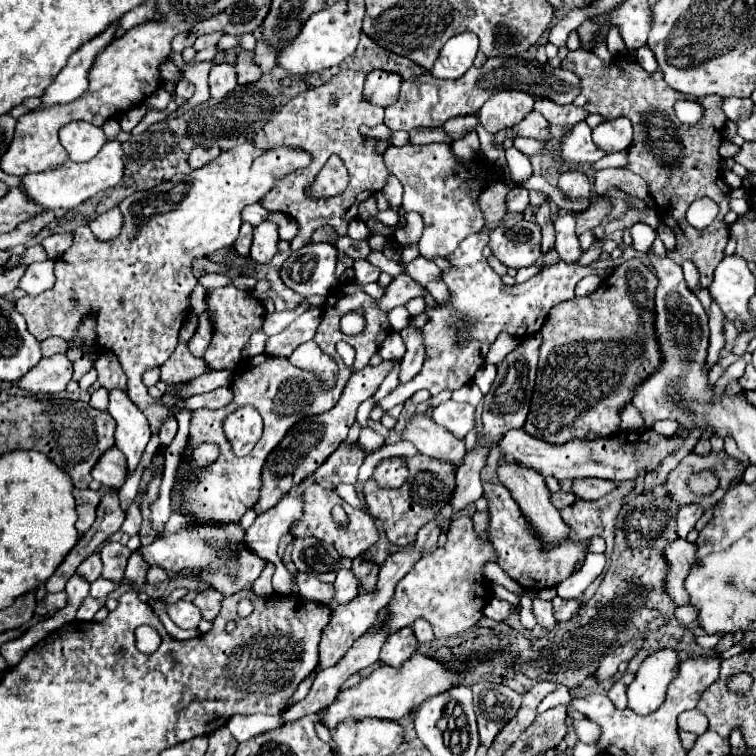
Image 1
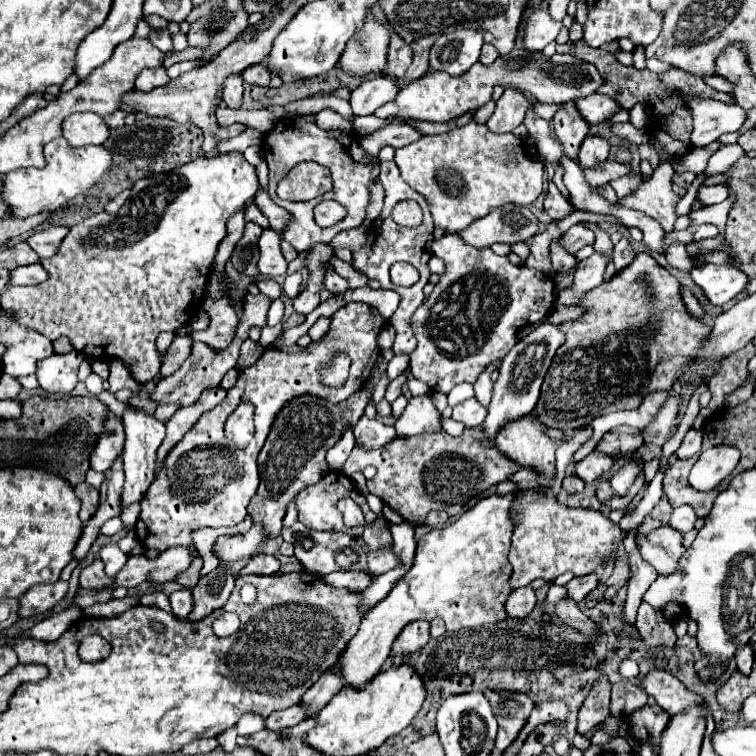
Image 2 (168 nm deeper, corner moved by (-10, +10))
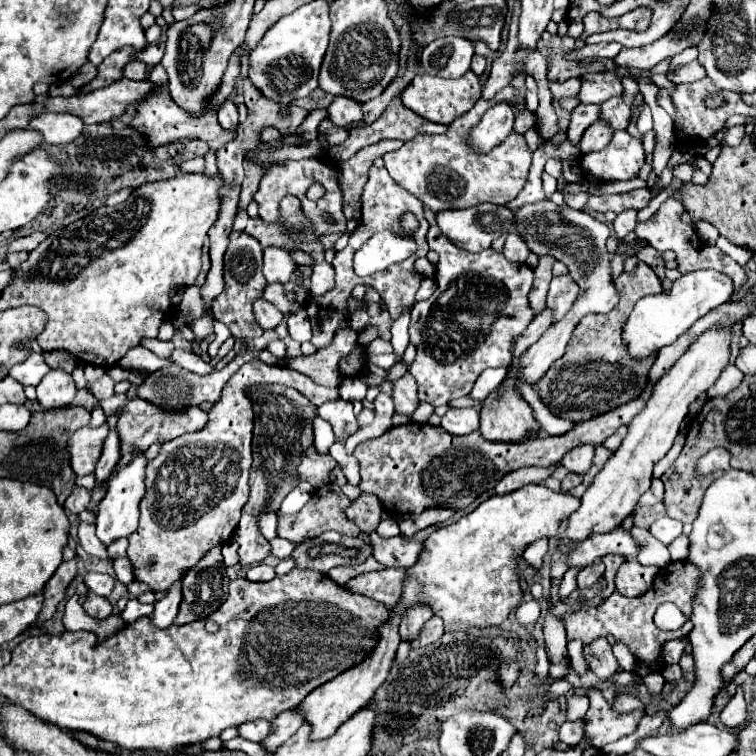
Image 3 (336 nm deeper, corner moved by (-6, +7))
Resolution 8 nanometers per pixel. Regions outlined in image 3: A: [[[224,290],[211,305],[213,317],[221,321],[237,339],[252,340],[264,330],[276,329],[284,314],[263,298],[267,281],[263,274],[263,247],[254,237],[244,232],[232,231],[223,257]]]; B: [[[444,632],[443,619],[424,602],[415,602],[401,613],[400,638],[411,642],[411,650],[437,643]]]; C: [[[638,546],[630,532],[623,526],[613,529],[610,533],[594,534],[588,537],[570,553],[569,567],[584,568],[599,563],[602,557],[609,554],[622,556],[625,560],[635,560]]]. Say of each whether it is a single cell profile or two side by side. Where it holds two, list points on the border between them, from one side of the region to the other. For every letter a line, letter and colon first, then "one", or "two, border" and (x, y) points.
A: two, border (262, 298), (252, 305), (252, 309), (256, 321), (265, 329)
B: two, border (434, 613), (421, 628), (411, 642)
C: one

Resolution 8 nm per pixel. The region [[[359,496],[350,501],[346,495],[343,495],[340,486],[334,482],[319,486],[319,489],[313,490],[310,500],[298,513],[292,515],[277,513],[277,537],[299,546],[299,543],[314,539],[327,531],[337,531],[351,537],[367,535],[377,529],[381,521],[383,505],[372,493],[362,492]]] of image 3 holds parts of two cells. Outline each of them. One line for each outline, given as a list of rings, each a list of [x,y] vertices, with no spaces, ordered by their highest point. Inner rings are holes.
[[[329,482],[326,485],[319,486],[319,489],[313,490],[310,500],[304,504],[304,507],[298,513],[292,515],[277,513],[277,537],[287,539],[290,543],[299,546],[299,543],[307,541],[307,539],[314,539],[314,537],[318,537],[327,531],[337,531],[337,533],[351,537],[361,536],[361,530],[354,522],[349,521],[345,514],[345,509],[350,504],[350,499],[343,495],[340,486],[336,483]]]
[[[362,492],[359,496],[351,501],[350,506],[345,509],[345,514],[349,521],[358,526],[362,535],[367,535],[377,529],[383,505],[372,493]]]

